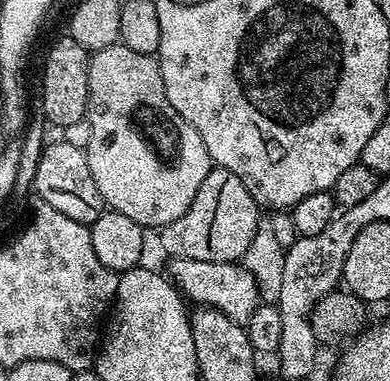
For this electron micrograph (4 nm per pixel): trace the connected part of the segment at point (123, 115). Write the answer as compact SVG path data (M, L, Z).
M117 44L95 51L89 57L87 126L90 176L94 176L94 184L98 184L105 207L130 216L130 220L145 228L163 228L178 220L178 216L190 208L194 196L198 196L198 188L202 188L202 180L206 180L214 168L202 136L198 136L196 129L174 112L174 104L166 100L160 63L151 54L133 52Z

